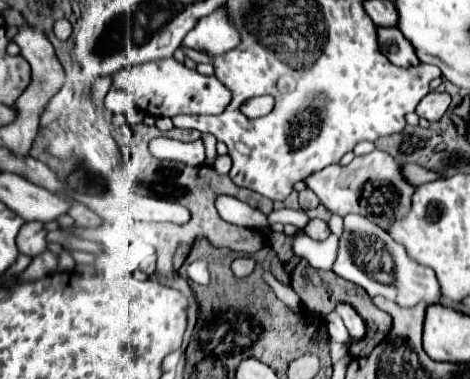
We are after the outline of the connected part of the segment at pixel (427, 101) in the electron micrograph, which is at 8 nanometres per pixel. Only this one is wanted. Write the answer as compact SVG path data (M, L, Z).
M430 92L420 100L420 104L416 108L416 114L420 118L426 118L428 122L438 122L444 116L444 112L448 110L448 106L450 106L450 94Z

